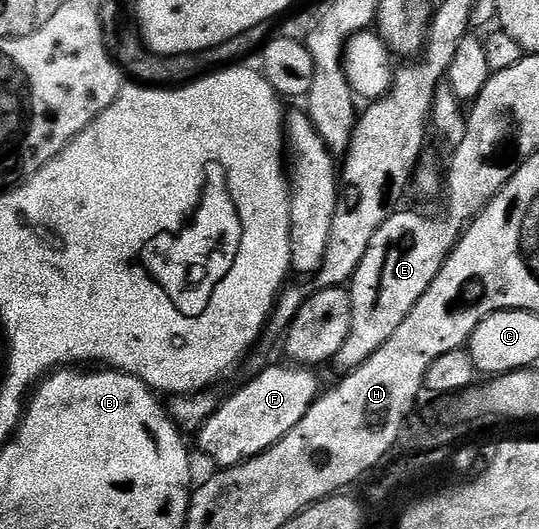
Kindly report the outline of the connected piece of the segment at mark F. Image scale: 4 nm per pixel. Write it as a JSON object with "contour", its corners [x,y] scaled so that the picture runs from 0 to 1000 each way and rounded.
{"contour":[[[503,688],[481,699],[458,730],[449,730],[427,754],[414,758],[399,783],[365,815],[367,843],[390,858],[399,883],[443,881],[479,858],[488,858],[512,839],[571,779],[577,764],[594,749],[590,715],[581,698],[558,688]]]}

